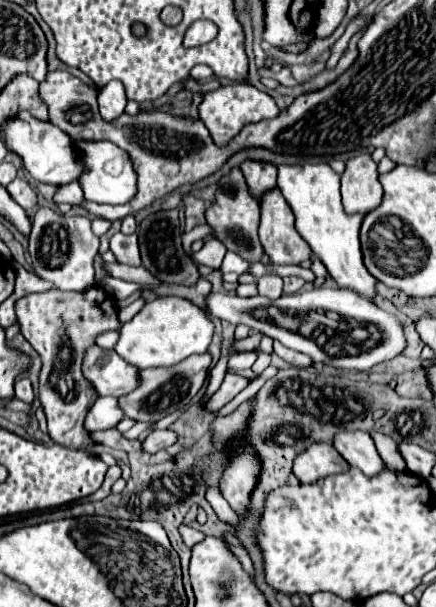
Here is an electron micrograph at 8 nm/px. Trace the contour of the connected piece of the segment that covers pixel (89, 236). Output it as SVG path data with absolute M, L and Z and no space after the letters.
M39 206L33 216L27 250L33 272L55 284L57 290L87 290L95 284L93 258L99 250L99 238L93 234L91 220L87 216L71 216L71 220L67 220L67 216L57 214L47 206Z

